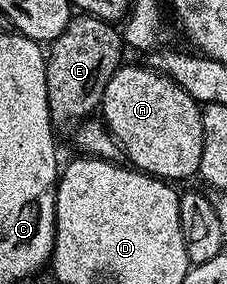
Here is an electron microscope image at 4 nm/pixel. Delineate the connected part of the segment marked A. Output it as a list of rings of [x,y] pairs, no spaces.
[[[124,64],[105,84],[101,118],[116,143],[125,155],[126,161],[136,170],[150,174],[153,178],[175,180],[171,178],[195,178],[201,164],[201,148],[203,147],[203,112],[200,103],[185,92],[166,74],[158,73],[150,68],[142,70],[139,66]]]

